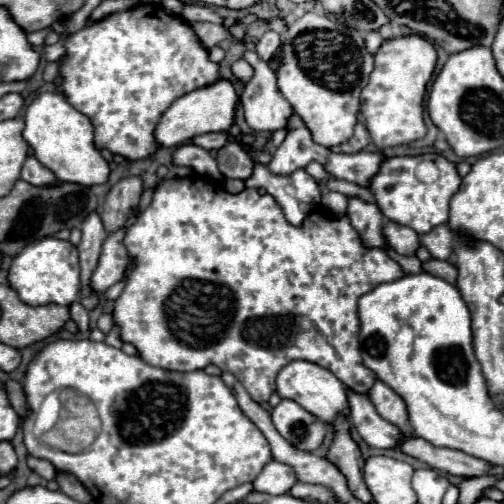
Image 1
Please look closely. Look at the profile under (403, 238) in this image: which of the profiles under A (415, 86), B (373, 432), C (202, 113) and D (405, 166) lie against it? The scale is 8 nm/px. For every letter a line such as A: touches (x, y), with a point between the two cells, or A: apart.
A: apart
B: apart
C: apart
D: touches (403, 225)

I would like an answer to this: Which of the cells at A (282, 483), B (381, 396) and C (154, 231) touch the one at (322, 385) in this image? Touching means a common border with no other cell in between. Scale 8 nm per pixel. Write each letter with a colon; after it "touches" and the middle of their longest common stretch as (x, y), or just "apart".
A: apart
B: apart
C: touches (313, 363)

